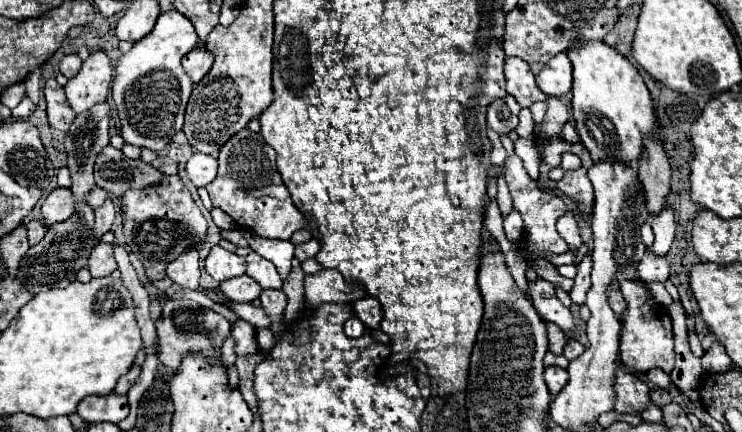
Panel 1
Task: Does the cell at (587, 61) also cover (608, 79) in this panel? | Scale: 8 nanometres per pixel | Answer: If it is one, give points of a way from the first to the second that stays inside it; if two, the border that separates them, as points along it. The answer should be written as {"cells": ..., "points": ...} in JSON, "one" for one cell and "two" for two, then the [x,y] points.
{"cells":"one","points":[[601,65]]}

